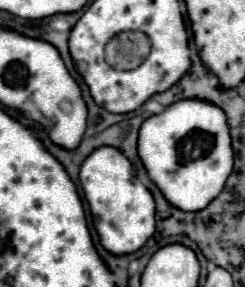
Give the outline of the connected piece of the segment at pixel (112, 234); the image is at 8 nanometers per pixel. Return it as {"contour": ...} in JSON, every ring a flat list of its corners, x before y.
{"contour":[[102,146,94,150,80,168,80,184,94,214,94,228,100,244,114,256,140,250,154,234,154,198,136,178,130,160,116,148]]}

